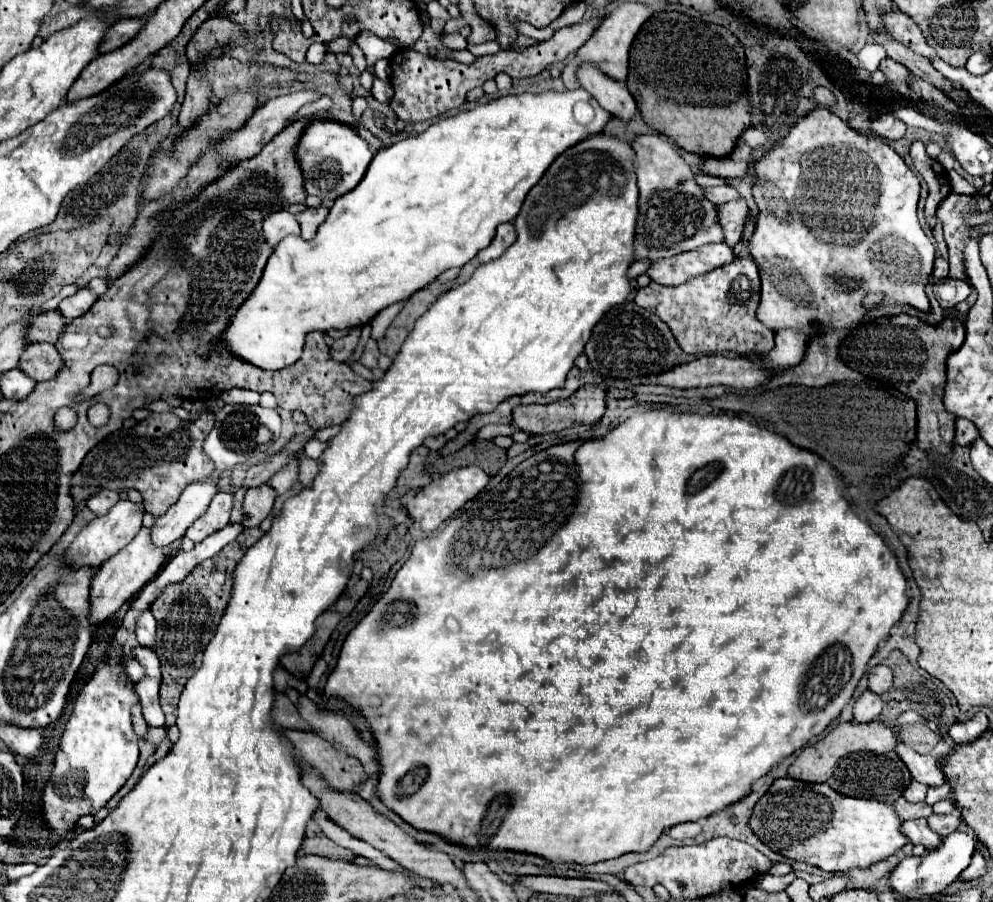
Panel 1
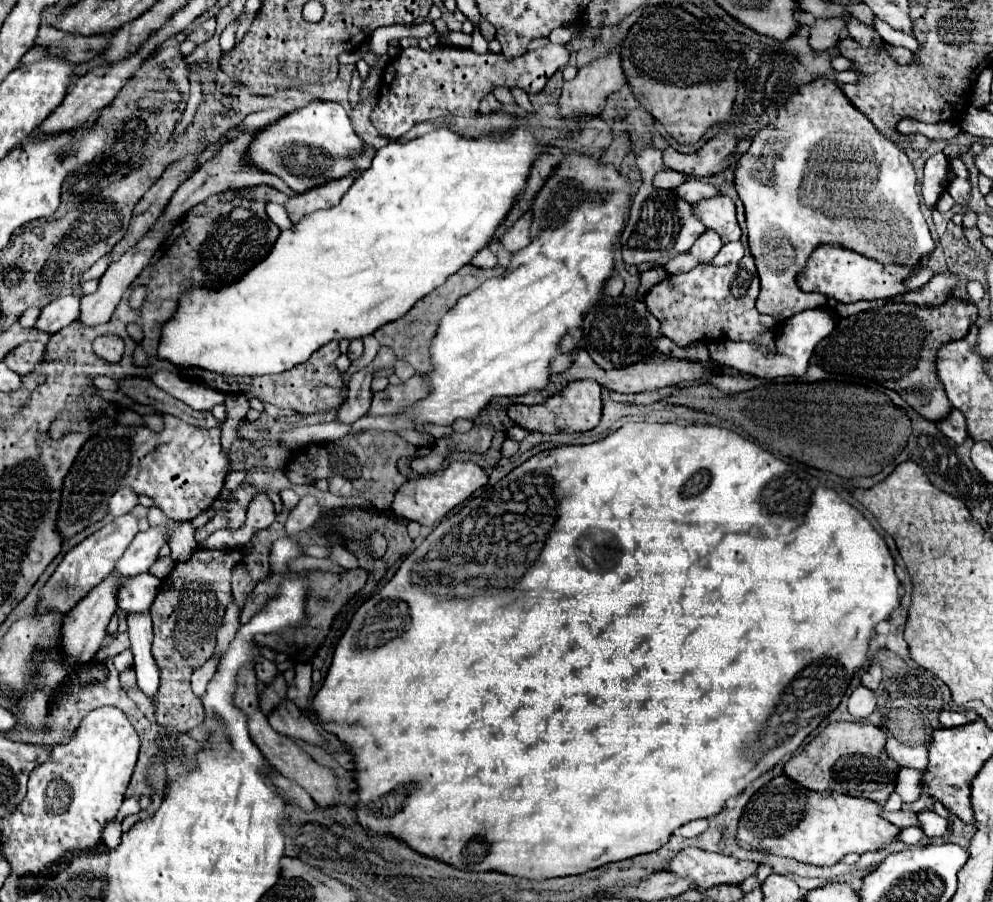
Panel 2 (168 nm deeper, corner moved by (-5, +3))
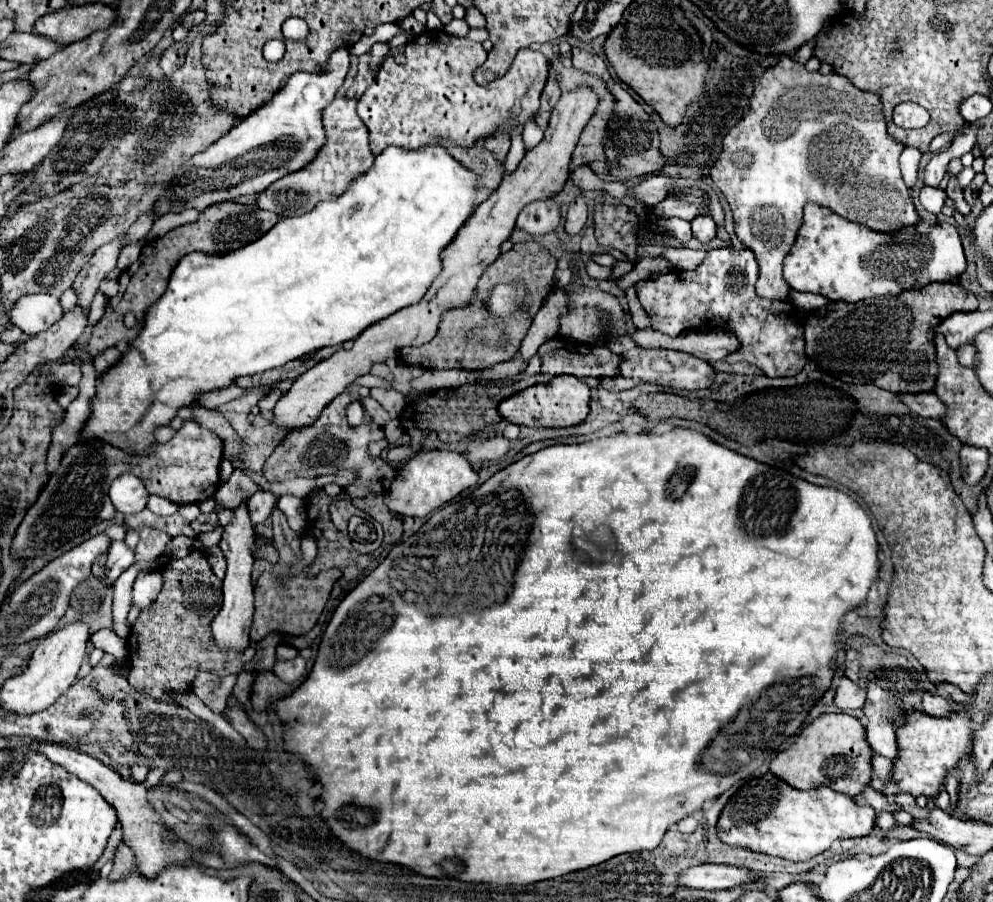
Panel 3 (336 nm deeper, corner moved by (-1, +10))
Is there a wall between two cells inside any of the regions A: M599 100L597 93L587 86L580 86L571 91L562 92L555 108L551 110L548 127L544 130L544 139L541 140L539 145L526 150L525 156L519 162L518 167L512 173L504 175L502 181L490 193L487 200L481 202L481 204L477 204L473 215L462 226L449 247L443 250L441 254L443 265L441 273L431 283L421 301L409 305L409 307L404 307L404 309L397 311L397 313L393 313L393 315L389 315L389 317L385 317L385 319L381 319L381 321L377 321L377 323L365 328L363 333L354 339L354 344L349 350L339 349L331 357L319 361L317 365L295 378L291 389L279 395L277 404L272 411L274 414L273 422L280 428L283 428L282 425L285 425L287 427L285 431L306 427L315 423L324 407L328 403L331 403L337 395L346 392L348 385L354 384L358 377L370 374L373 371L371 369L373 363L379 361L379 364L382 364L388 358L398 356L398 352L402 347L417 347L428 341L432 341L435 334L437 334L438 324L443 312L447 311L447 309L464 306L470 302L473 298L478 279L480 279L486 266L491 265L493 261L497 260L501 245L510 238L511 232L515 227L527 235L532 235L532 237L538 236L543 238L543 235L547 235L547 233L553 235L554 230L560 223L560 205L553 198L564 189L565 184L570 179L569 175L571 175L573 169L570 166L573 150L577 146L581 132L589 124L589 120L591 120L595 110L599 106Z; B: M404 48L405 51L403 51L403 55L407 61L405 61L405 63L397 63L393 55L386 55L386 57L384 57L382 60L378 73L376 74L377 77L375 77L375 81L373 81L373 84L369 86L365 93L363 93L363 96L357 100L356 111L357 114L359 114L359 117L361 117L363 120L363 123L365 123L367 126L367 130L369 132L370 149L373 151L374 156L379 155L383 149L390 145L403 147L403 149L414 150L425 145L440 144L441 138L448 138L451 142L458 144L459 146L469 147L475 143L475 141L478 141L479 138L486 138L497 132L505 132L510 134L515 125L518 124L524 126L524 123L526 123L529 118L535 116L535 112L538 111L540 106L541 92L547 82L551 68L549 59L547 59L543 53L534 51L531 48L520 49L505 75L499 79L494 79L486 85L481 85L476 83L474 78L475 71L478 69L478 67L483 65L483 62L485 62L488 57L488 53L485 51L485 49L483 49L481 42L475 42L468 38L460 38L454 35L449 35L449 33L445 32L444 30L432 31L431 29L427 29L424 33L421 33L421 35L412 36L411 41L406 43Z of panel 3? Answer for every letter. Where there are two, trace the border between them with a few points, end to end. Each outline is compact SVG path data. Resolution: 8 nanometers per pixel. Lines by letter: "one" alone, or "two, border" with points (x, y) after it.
A: two, border (552, 200), (547, 198), (529, 202), (516, 216), (516, 226)
B: one

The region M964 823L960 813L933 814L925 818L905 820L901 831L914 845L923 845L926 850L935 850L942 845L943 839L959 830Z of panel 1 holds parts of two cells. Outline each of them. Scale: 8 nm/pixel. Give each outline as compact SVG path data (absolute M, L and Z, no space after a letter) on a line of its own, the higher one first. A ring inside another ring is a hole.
M960 813L955 814L933 814L928 817L928 826L941 837L946 837L959 830L963 822Z
M925 818L905 820L901 831L908 837L909 842L914 845L923 845L926 850L938 849L944 839L928 826L928 820Z

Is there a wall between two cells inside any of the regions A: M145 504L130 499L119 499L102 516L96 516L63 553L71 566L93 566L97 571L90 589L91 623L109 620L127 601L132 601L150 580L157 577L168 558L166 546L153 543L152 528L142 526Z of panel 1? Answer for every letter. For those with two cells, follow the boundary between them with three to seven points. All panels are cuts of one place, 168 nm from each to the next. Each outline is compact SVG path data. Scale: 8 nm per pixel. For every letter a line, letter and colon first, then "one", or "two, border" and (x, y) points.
A: two, border (142, 527), (123, 547), (105, 559), (97, 568)

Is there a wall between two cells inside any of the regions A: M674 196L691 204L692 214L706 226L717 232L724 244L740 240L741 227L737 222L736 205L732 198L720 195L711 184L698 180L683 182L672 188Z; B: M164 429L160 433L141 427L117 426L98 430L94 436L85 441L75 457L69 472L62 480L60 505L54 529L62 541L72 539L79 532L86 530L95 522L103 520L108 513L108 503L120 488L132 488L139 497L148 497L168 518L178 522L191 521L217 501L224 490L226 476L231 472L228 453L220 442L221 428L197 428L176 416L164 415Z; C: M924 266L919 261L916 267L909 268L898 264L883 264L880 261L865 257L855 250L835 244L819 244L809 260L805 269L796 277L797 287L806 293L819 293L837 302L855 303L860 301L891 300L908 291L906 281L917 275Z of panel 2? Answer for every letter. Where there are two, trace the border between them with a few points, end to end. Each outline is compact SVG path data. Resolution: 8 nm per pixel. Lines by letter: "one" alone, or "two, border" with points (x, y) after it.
A: two, border (719, 195), (703, 197), (691, 205)
B: one
C: one

